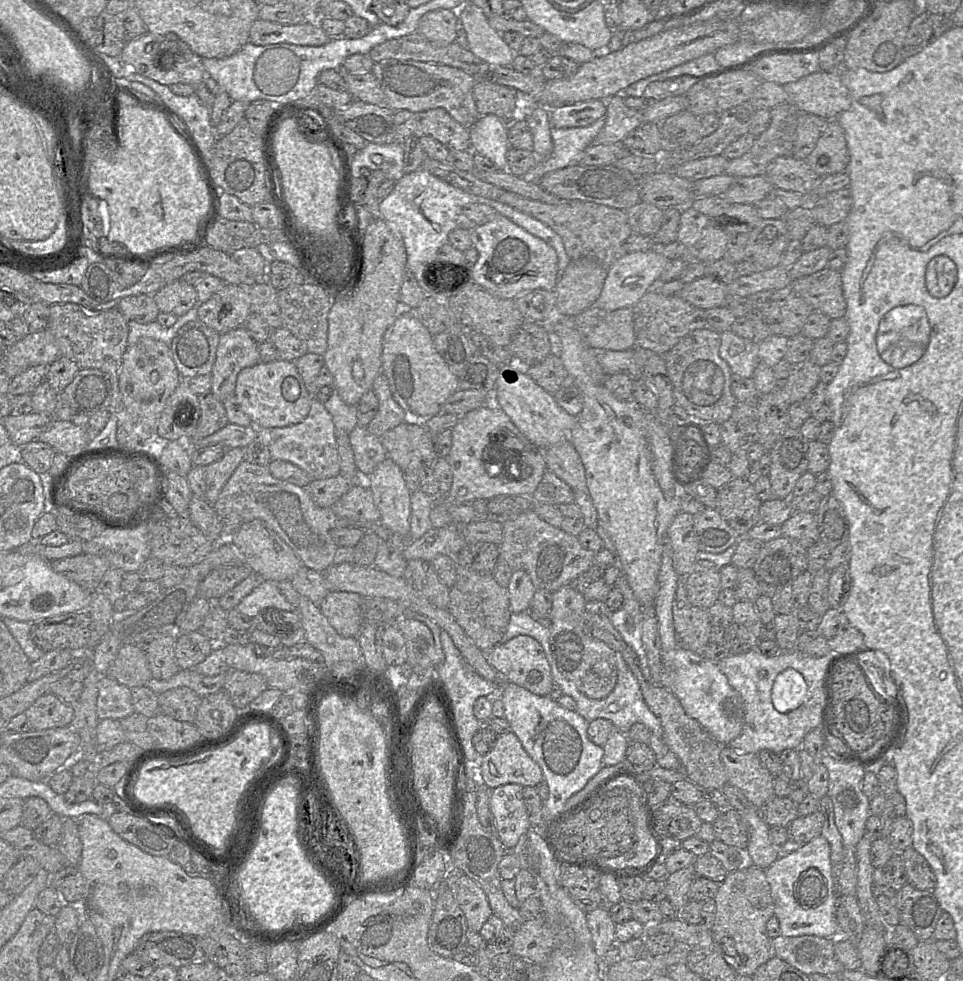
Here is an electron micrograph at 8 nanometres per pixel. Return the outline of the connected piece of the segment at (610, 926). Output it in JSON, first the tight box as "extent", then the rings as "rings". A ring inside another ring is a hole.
{"extent":[586,909,616,959],"rings":[[[594,909],[586,914],[587,924],[592,935],[596,955],[601,959],[605,953],[616,945],[615,923],[605,909]]]}

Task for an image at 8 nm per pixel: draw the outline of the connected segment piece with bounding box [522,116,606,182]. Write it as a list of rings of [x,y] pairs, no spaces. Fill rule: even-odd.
[[[606,116],[586,127],[551,128],[552,153],[537,164],[522,178],[539,182],[547,173],[571,165],[580,164],[583,152],[590,146],[604,127]]]

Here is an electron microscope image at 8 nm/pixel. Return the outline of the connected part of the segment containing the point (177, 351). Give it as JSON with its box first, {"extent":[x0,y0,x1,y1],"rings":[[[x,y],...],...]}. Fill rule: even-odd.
{"extent":[169,320,220,378],"rings":[[[200,320],[178,330],[169,348],[181,378],[211,375],[219,339],[220,334]]]}

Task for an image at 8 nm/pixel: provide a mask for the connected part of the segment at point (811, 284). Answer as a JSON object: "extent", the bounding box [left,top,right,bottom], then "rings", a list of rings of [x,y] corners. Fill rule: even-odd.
{"extent":[793,267,847,319],"rings":[[[828,267],[793,280],[793,291],[806,300],[814,311],[833,319],[846,318],[847,303],[844,297],[841,270]]]}

